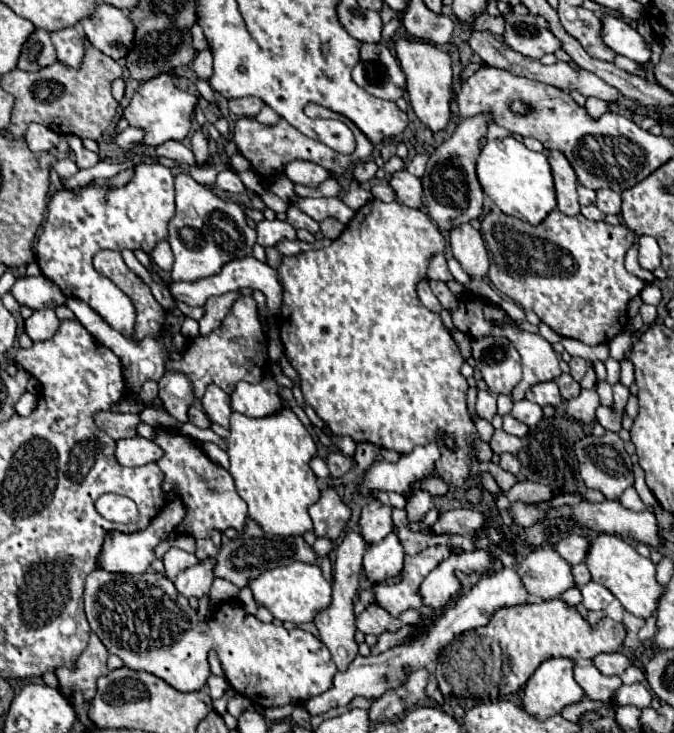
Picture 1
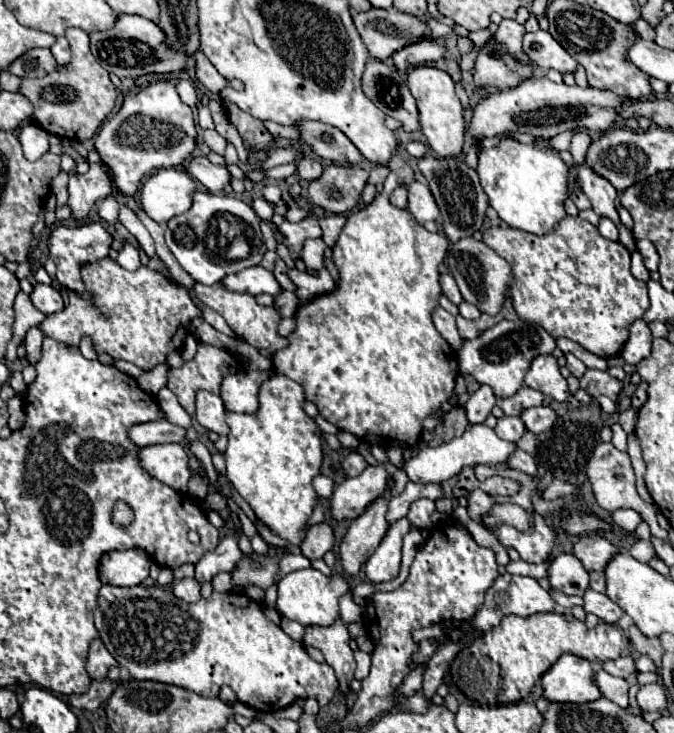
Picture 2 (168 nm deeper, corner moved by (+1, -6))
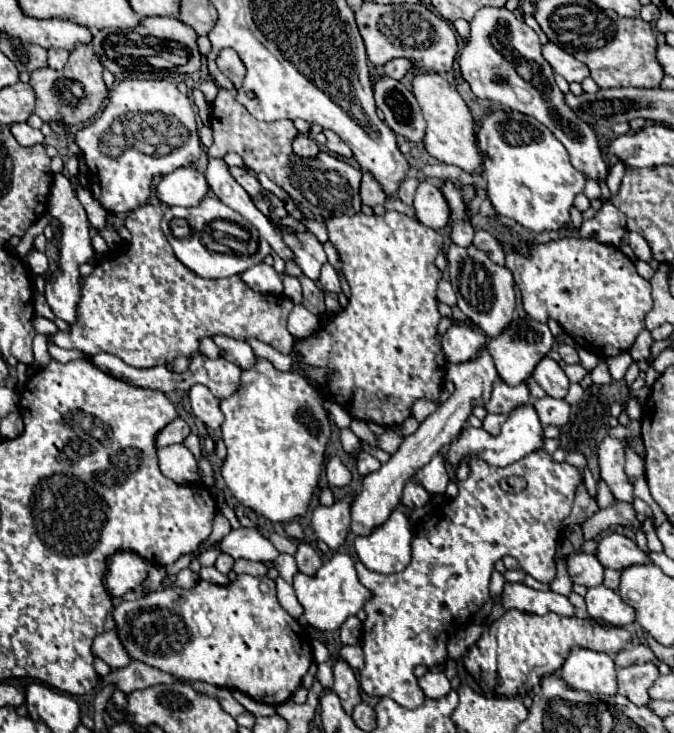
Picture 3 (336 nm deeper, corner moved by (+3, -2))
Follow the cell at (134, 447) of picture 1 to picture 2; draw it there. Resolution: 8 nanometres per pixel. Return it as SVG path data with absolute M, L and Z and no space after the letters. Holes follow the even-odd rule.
M180 443L140 447L138 463L146 473L166 483L174 491L178 493L188 491L188 481L190 481L188 453Z

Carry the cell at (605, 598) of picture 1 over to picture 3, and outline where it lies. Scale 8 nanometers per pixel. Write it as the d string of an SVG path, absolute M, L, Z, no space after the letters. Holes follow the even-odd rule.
M606 585L588 589L586 607L588 607L588 615L594 621L606 623L606 625L624 627L634 623L636 619L636 609L626 601L622 601L622 597L616 591L608 589Z

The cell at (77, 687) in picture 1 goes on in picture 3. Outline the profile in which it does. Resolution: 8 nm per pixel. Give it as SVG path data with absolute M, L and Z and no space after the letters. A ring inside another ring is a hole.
M114 629L102 633L102 635L98 635L94 639L92 653L96 657L100 657L102 661L106 661L110 665L110 669L122 669L122 667L126 667L132 661L130 655L126 653L124 645L120 643L118 633Z

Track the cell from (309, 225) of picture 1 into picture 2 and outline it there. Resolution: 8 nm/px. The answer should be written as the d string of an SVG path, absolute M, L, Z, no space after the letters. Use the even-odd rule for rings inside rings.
M306 239L304 241L304 253L302 253L302 259L304 259L306 267L320 269L322 267L324 249L326 249L326 245L324 245L322 239Z

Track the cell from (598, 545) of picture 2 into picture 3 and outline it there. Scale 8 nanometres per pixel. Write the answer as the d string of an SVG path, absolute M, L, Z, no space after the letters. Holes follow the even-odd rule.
M612 533L608 537L602 537L598 541L598 553L596 557L602 561L604 567L612 567L612 569L626 569L632 565L642 565L642 563L650 563L648 553L642 551L636 541Z

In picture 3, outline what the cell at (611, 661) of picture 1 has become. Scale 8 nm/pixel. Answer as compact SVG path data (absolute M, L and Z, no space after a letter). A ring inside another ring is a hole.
M638 645L632 649L624 649L616 655L616 665L618 667L628 667L628 665L642 665L654 659L654 653L648 645Z

